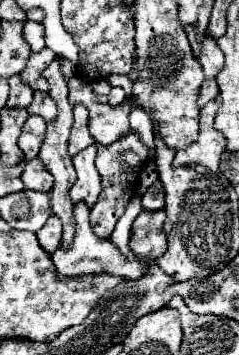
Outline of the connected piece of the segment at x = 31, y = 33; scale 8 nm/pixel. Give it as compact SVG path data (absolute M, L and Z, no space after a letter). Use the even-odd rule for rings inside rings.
M25 21L25 39L27 43L31 45L31 51L41 51L45 47L45 41L43 41L43 25L41 23L35 23L35 21Z

